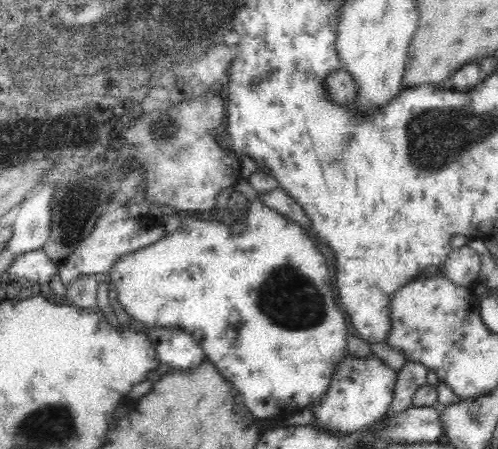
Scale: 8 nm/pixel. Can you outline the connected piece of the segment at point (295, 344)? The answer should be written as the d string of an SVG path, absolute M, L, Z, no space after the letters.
M238 179L233 185L235 191L242 192L252 202L248 212L247 227L243 232L232 232L229 226L219 223L218 220L200 220L198 218L181 218L180 226L174 232L165 233L163 238L135 252L124 254L110 268L110 280L116 284L117 302L128 314L130 319L142 323L147 327L178 327L189 332L194 340L202 347L205 357L214 363L214 366L234 384L242 397L243 403L250 411L250 414L258 420L281 420L289 415L301 412L305 406L316 402L330 386L332 377L342 359L348 355L347 338L348 329L343 313L334 302L332 282L328 273L326 259L318 252L316 242L310 234L298 223L282 217L278 212L271 210L259 200L259 194L250 187L247 179Z

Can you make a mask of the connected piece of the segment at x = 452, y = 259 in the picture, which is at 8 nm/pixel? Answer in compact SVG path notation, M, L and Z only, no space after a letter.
M469 246L460 250L452 249L446 262L440 268L440 274L448 279L448 282L473 289L479 282L479 274L482 268L482 255Z

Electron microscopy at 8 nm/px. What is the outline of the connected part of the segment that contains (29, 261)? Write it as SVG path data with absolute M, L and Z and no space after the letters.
M42 249L24 252L14 258L10 267L6 268L4 281L30 280L34 285L52 282L56 275L57 265L49 260Z

